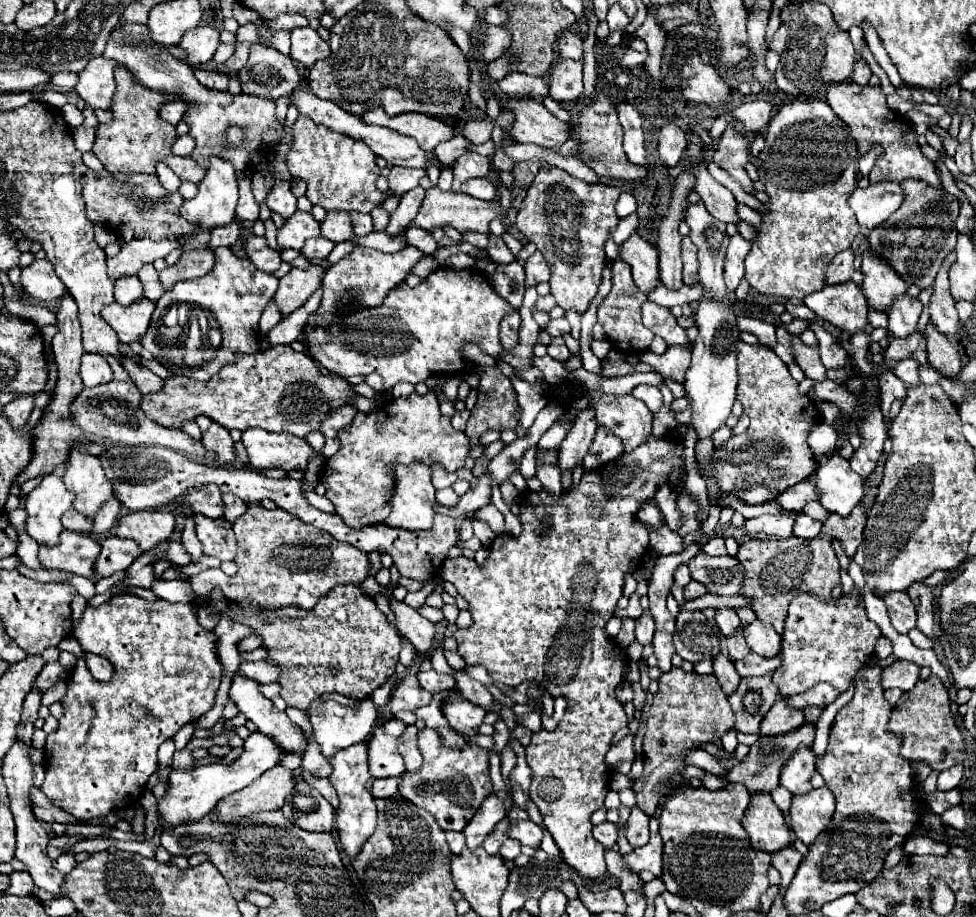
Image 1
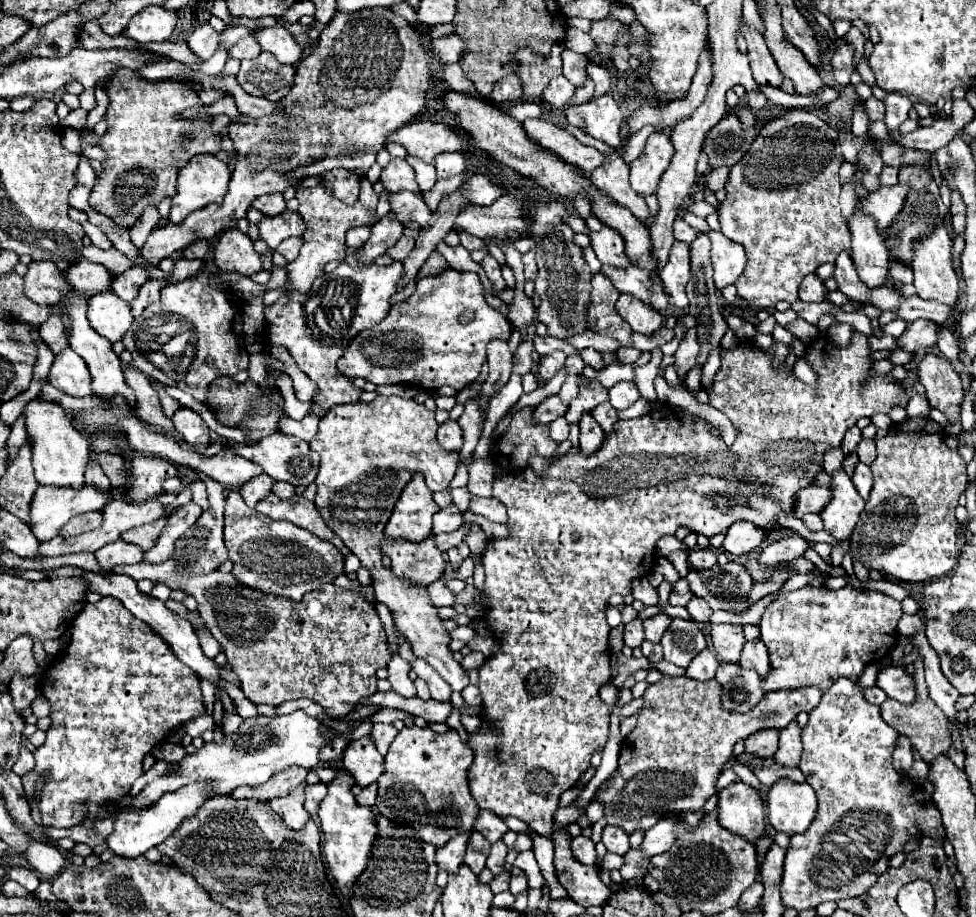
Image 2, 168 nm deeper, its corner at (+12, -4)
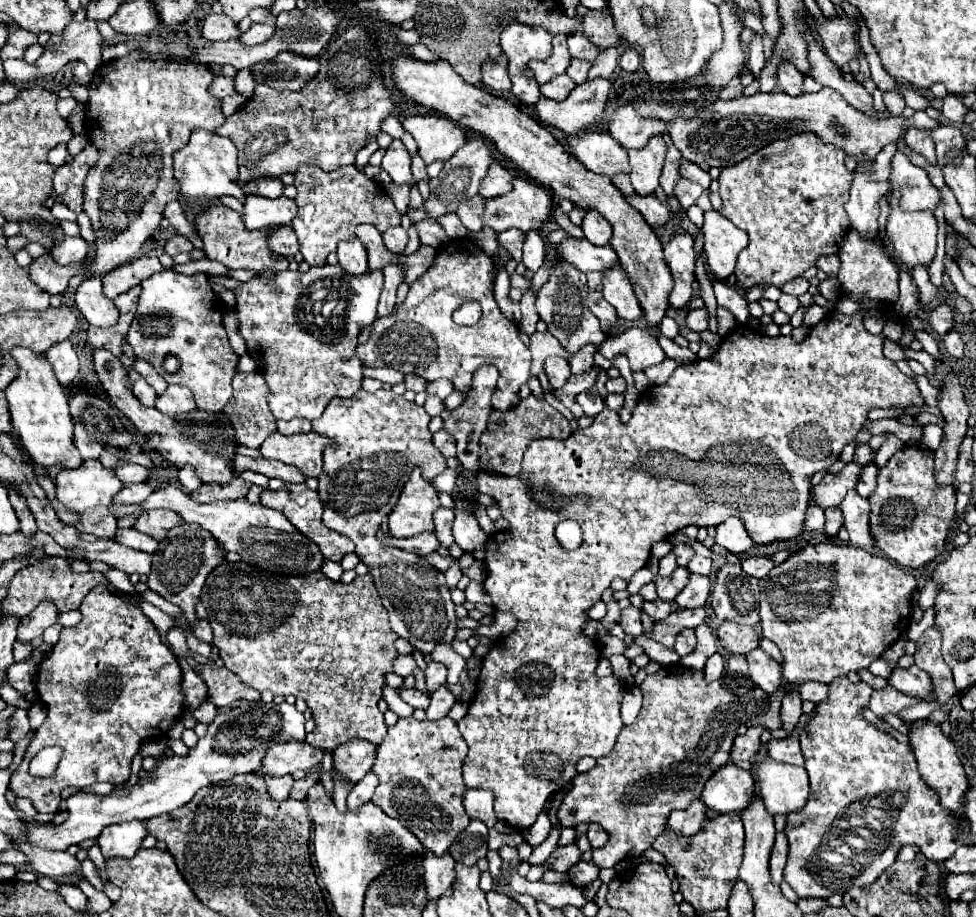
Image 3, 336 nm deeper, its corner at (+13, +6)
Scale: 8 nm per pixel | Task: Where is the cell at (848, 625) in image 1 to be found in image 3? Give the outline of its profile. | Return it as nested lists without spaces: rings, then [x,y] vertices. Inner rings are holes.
[[[831,540],[815,542],[791,554],[783,564],[775,566],[769,576],[759,580],[759,616],[763,624],[763,636],[771,640],[785,656],[783,680],[789,684],[831,684],[837,676],[847,676],[849,672],[867,668],[873,660],[881,658],[889,644],[905,634],[905,628],[909,628],[913,610],[911,596],[915,588],[917,580],[911,572],[849,544],[837,544]]]

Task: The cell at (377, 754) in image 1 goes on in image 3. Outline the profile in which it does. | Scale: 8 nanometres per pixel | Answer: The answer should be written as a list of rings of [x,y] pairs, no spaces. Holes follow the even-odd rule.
[[[349,740],[337,750],[333,750],[333,770],[343,780],[349,780],[357,784],[369,770],[375,760],[377,748],[371,744],[365,744],[363,740]]]

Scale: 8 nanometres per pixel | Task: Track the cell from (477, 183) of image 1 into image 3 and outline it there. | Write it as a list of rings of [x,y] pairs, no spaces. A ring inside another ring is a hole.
[[[491,164],[487,176],[481,182],[479,194],[483,198],[497,198],[513,190],[513,176],[501,166],[501,164]]]

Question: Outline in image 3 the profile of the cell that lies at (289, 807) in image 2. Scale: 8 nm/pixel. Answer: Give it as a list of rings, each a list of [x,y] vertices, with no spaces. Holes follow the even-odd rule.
[[[285,774],[285,776],[269,776],[269,778],[265,778],[265,782],[267,782],[267,790],[269,790],[269,794],[275,798],[275,800],[279,800],[279,802],[283,802],[283,800],[287,800],[289,798],[289,790],[291,790],[291,786],[293,786],[293,776],[289,776],[289,774]]]

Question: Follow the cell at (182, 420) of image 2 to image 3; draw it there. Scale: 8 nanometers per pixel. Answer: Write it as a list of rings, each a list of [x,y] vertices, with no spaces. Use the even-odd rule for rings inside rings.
[[[167,386],[165,392],[157,394],[155,408],[167,416],[185,416],[195,410],[195,400],[185,386]]]

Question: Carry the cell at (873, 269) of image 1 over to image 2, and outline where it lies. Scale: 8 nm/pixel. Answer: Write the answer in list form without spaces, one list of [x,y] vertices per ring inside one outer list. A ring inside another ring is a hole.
[[[854,212],[848,220],[848,228],[852,232],[850,256],[854,260],[858,276],[870,288],[884,286],[888,278],[890,258],[876,224],[870,220],[870,216]]]

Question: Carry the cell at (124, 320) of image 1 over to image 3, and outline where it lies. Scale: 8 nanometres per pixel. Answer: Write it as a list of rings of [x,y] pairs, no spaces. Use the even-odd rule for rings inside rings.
[[[99,276],[85,278],[75,292],[75,304],[91,326],[109,328],[117,322],[117,308],[113,308],[113,302],[101,294],[101,288]]]

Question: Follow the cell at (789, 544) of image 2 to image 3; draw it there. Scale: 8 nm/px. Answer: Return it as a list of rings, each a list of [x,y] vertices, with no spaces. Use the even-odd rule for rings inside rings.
[[[751,556],[751,558],[741,560],[743,572],[745,572],[747,576],[753,576],[753,578],[765,578],[773,566],[775,566],[775,564],[773,564],[771,558],[767,558],[767,556]]]

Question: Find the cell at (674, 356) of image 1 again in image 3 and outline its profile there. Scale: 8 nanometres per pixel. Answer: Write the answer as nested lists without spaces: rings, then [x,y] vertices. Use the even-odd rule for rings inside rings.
[[[705,306],[695,308],[695,310],[689,312],[687,328],[691,328],[693,332],[703,332],[703,330],[707,330],[707,326],[709,326],[709,314],[707,314]]]

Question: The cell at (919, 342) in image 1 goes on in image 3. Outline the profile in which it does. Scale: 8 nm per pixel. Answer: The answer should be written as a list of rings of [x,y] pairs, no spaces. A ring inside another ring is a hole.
[[[941,304],[939,308],[929,312],[929,324],[941,336],[953,328],[953,318],[955,318],[955,314],[953,314],[953,308],[949,304]]]

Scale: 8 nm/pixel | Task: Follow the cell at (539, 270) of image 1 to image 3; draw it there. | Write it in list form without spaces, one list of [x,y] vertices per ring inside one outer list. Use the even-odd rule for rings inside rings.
[[[527,232],[527,240],[523,244],[523,264],[537,272],[537,268],[545,260],[545,242],[537,232]]]

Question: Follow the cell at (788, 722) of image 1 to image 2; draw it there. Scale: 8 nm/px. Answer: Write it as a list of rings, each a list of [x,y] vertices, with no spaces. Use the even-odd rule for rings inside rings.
[[[758,730],[756,734],[750,734],[744,740],[744,746],[746,746],[746,752],[750,754],[770,758],[778,750],[778,738],[780,738],[780,730]]]

